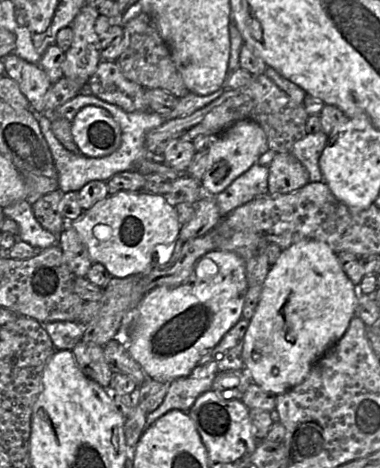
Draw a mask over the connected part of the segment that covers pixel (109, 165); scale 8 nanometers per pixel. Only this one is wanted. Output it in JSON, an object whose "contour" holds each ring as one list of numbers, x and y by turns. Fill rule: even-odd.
{"contour":[[222,87,214,93,208,95,197,95,189,93,186,96,179,98,175,108,168,114,159,114,152,110,126,112,114,104,105,102,97,98,96,96,90,94,87,90,85,92,79,93,79,95,77,95,75,98,59,106,53,112,53,115,51,117,45,116,42,113,37,114,37,120,39,121,41,132,49,145,58,172,59,189,63,192,63,194,66,194,68,192,79,192,79,190,83,186,85,186,91,181,108,181,115,174,124,171,134,170,136,168,136,164,139,161,145,159,148,155,148,151,145,147,145,137,148,131,160,126,161,124,170,119,185,117,192,114,193,112,207,106,209,103,220,97,225,90,226,89],[88,105,93,105,105,109,111,114,111,116,120,126,121,144,119,148,110,155,99,158,90,158,82,155,81,153,74,154,72,152,69,152,59,142,59,140,56,138,52,131,52,117,65,118,72,122,75,116,79,113,79,111,83,107]]}

